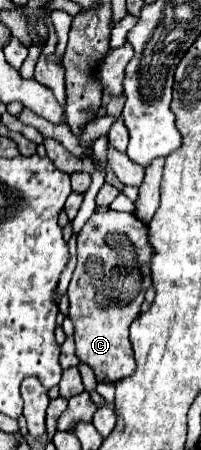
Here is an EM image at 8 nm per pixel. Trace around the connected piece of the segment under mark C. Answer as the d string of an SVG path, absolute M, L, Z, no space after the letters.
M95 212L77 236L77 268L73 272L67 296L69 296L69 318L75 324L75 346L77 358L91 366L97 382L117 382L129 376L135 368L135 358L129 342L129 326L139 316L145 290L151 286L149 276L151 248L147 244L147 226L133 214L127 212Z

